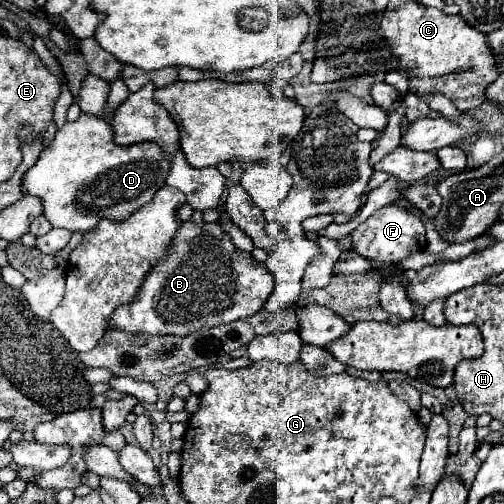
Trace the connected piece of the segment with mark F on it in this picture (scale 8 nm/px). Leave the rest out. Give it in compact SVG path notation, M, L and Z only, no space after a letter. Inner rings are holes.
M386 205L378 209L374 215L370 215L364 223L360 223L350 233L350 249L358 253L364 259L380 261L380 263L398 263L422 249L426 249L426 229L420 217L412 215L406 209L400 209L396 205Z

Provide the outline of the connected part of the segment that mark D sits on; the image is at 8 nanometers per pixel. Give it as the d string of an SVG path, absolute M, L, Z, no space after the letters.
M80 113L76 121L66 121L54 135L54 139L48 143L48 147L42 149L40 159L36 165L32 165L22 175L22 189L28 195L34 195L42 201L44 215L52 223L52 227L62 227L72 233L88 233L92 231L100 219L110 221L124 221L132 213L136 213L142 205L146 205L154 193L166 185L166 177L170 173L170 161L162 157L160 145L152 141L144 141L138 145L120 147L112 143L112 127L106 119L96 115Z

